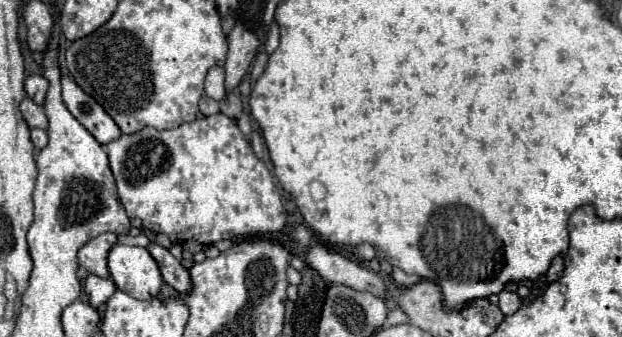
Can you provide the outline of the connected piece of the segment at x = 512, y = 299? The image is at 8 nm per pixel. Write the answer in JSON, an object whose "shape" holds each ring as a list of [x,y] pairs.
{"shape":[[[509,291],[499,293],[499,309],[503,311],[503,315],[513,315],[521,307],[521,303],[523,301],[517,293],[509,293]]]}

